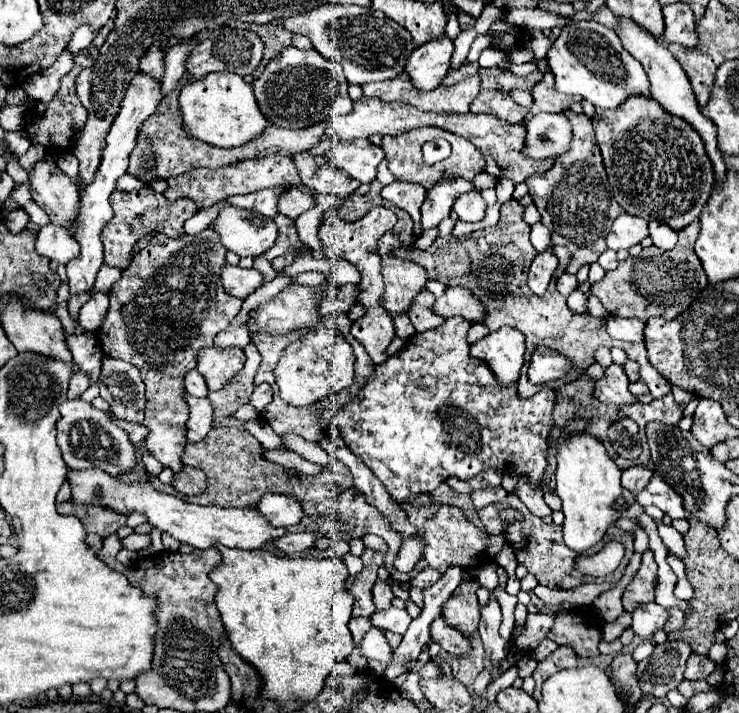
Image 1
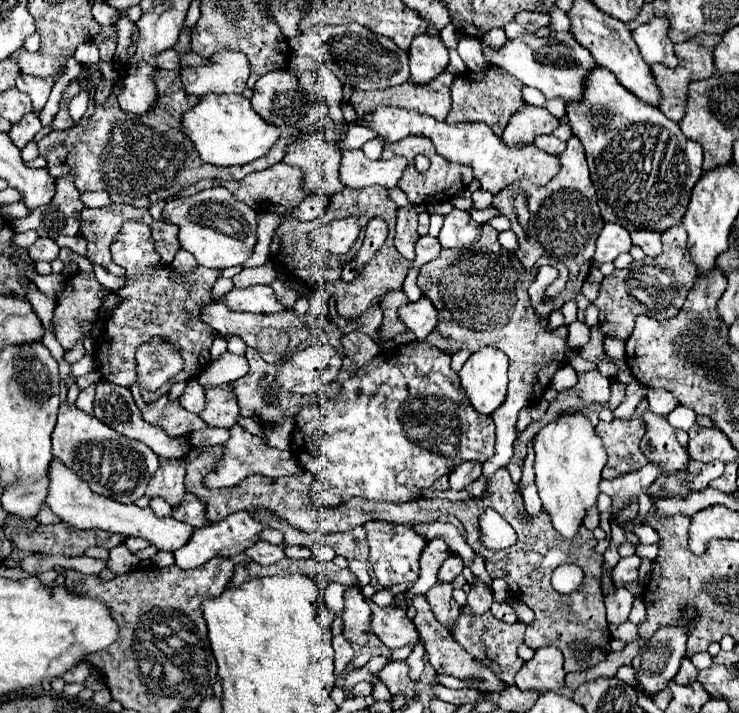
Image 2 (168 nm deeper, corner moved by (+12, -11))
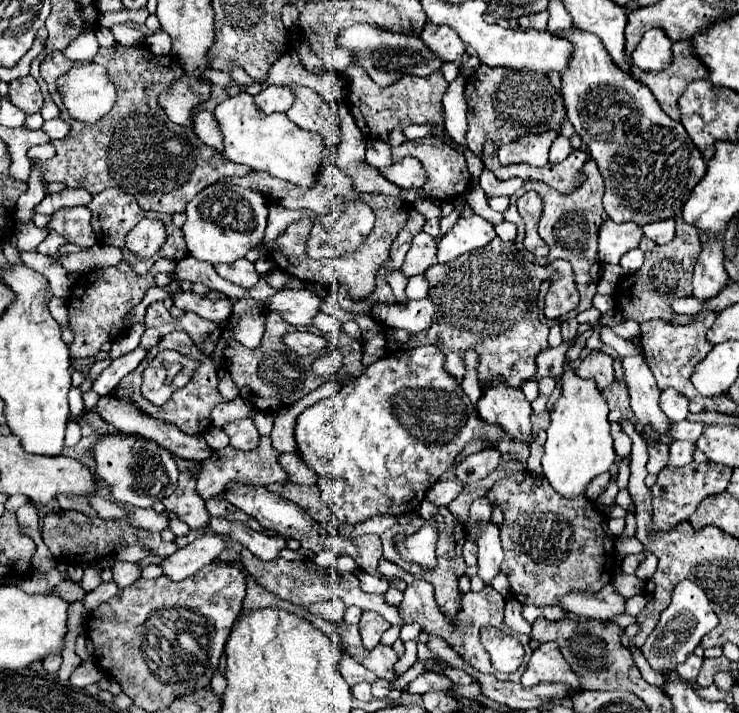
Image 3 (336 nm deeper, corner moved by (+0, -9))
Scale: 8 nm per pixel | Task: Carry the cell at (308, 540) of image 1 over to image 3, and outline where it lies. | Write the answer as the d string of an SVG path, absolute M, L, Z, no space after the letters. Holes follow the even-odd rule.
M210 518L206 530L216 532L216 534L228 534L232 540L246 546L260 560L276 560L280 556L280 552L286 548L286 538L280 534L266 536L262 532L256 532L256 530L244 526L244 524L228 522L224 518Z

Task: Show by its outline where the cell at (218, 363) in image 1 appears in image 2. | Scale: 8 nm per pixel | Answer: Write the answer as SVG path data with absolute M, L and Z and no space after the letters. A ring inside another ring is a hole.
M222 384L206 390L206 408L200 414L200 418L208 426L230 430L232 426L238 424L238 416L240 410L236 404L236 396L232 394L232 386Z

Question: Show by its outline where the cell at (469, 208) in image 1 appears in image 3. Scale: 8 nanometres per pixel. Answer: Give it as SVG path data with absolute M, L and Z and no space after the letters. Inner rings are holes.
M472 214L472 216L462 216L454 228L442 238L440 246L438 246L438 260L440 262L450 262L454 258L458 258L460 254L466 254L474 248L486 246L488 242L492 242L496 238L494 226Z

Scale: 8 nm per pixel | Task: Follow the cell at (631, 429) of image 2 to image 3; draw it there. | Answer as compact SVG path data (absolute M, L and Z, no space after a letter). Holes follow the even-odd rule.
M650 440L648 454L650 454L650 460L646 464L646 470L650 474L658 474L668 464L668 444L662 440Z

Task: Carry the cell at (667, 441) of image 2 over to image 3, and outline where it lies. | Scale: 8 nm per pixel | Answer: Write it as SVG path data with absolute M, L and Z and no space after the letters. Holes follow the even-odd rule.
M638 354L622 358L622 368L626 386L630 390L630 408L638 420L638 426L652 426L660 438L668 438L672 420L666 418L658 406L662 392L656 386L656 380L644 362L644 356Z

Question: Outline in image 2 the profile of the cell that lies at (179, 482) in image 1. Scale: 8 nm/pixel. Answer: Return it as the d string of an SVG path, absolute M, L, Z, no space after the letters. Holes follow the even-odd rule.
M186 494L182 504L178 508L174 508L172 516L180 522L186 522L190 524L192 528L202 528L202 526L208 526L208 518L206 518L206 508L204 504L194 496L194 494Z

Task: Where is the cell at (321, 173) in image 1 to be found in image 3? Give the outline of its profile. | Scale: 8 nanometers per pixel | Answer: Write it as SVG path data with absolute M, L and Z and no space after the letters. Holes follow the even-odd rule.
M290 86L296 94L294 106L286 112L288 118L302 130L320 134L324 140L324 160L332 162L332 154L340 144L340 124L332 106L314 90Z

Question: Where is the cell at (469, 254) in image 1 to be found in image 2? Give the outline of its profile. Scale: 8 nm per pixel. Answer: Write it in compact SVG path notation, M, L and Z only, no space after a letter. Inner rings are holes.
M486 224L482 238L476 246L444 250L436 260L420 268L418 288L428 300L432 300L440 316L436 330L428 334L426 342L448 354L454 354L460 348L476 352L480 350L480 344L494 346L502 350L510 360L508 396L492 414L496 442L492 460L486 460L482 464L482 474L486 478L490 478L498 468L502 468L514 454L512 444L517 437L518 412L530 404L530 398L542 398L544 390L550 386L554 372L566 366L566 356L578 354L578 350L566 346L566 326L548 332L546 322L542 322L530 306L530 280L534 280L538 268L548 262L548 258L540 258L532 266L532 270L526 270L514 256L514 252L500 246L498 232Z

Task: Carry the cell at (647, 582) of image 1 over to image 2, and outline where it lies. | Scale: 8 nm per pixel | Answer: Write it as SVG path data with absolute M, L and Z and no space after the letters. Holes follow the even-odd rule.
M630 556L630 558L620 558L620 562L614 568L614 584L622 586L624 582L638 580L638 568L640 568L640 558Z

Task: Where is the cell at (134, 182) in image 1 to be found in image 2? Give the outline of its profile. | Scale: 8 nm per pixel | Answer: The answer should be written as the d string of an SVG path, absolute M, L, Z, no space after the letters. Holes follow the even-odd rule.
M84 192L82 196L82 204L84 206L104 206L104 204L110 204L110 196L108 192Z

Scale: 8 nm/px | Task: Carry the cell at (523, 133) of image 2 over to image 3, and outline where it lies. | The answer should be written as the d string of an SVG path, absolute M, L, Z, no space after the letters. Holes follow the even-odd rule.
M556 130L524 134L516 142L500 146L498 158L502 164L526 162L532 166L546 166L548 164L548 150L550 150L550 144L554 142L554 138L558 138Z

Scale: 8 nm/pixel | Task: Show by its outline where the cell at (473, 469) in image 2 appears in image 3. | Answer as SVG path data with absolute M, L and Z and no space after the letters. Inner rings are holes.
M486 448L482 452L470 454L456 466L456 478L464 484L478 482L498 468L500 458L502 458L502 454L494 448Z

